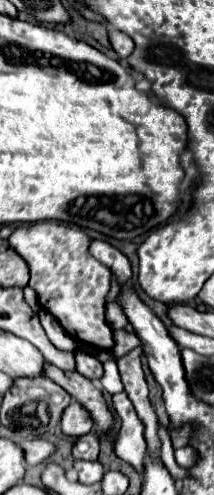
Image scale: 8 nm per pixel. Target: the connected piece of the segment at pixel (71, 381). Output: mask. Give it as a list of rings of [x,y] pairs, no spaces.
[[[49,362],[43,366],[43,374],[47,378],[51,378],[53,382],[57,382],[65,392],[71,394],[73,400],[77,400],[79,404],[83,404],[91,412],[93,422],[97,426],[97,436],[105,434],[113,426],[113,416],[107,410],[103,394],[101,394],[101,390],[91,380],[81,376],[77,370],[65,372],[65,370],[55,368]]]

